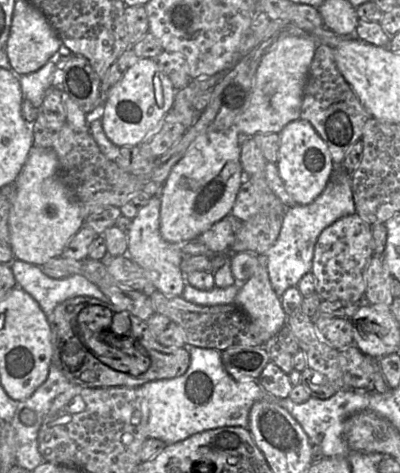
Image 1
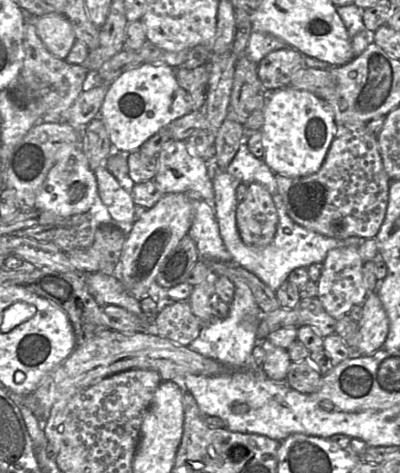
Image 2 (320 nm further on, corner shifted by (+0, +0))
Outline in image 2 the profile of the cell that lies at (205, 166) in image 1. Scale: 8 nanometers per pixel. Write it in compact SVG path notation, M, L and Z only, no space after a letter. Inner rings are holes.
M168 193L148 209L132 225L128 237L123 245L120 259L113 276L138 300L148 296L148 290L155 282L159 269L166 257L176 248L181 239L188 234L194 217L193 200L186 193Z

